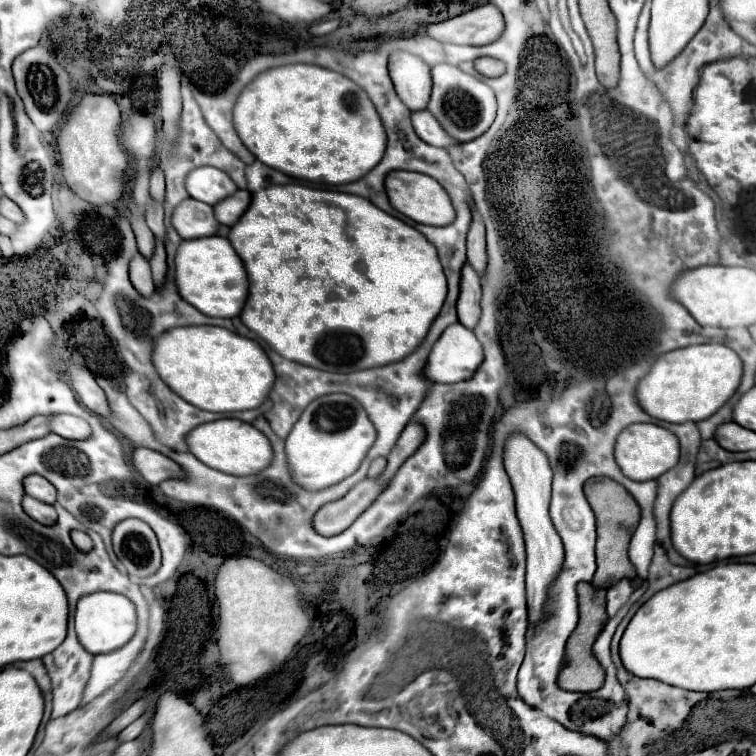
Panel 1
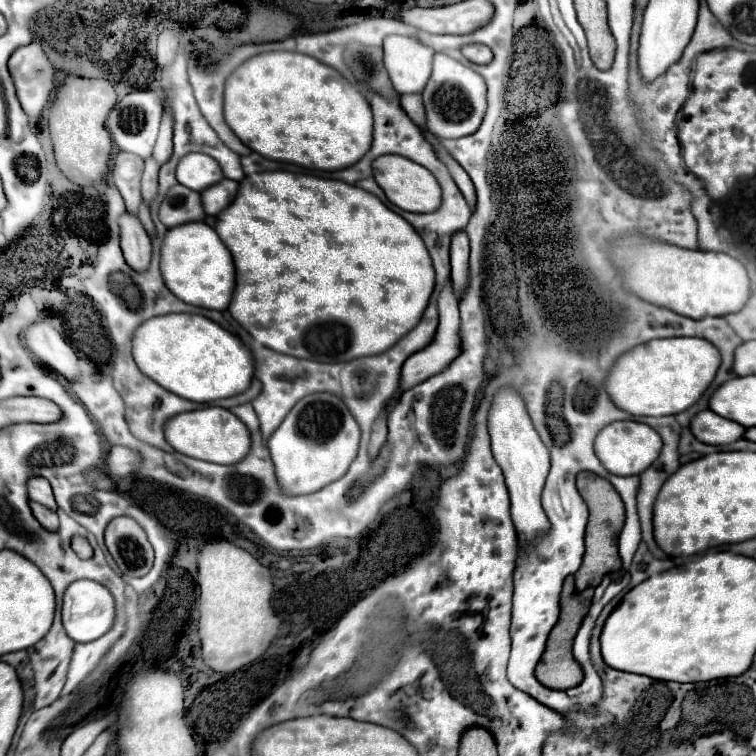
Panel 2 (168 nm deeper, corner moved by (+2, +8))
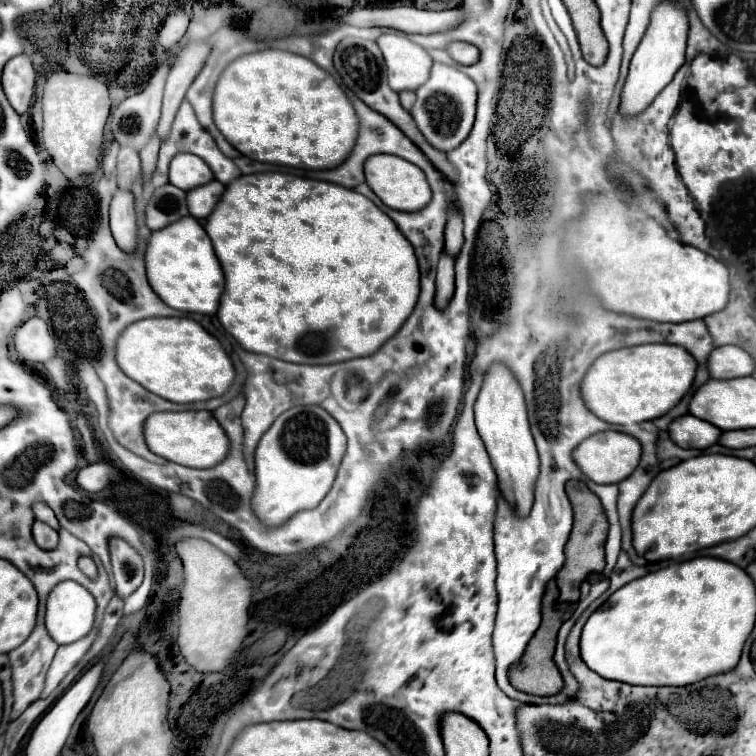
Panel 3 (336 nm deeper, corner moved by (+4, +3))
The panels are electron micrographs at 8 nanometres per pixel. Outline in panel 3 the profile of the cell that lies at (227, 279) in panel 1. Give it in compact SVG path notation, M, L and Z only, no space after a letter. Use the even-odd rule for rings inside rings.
M193 216L151 234L145 266L151 288L165 304L181 312L217 314L219 296L223 294L223 270L219 268L219 260L215 260L215 250L211 248L211 240L207 240L207 232L203 232L203 226Z

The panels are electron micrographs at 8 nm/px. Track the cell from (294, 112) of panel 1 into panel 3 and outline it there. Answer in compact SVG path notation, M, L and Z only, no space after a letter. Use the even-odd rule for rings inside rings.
M271 48L245 54L223 70L215 86L213 118L227 142L247 158L303 170L337 168L343 160L347 160L347 152L351 152L355 146L355 136L359 136L359 120L355 120L355 110L335 78L305 56Z

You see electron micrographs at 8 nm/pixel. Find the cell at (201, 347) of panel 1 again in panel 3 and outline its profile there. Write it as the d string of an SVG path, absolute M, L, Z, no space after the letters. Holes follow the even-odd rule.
M145 318L133 322L117 340L117 364L149 392L177 404L223 396L235 382L235 366L221 342L191 318Z

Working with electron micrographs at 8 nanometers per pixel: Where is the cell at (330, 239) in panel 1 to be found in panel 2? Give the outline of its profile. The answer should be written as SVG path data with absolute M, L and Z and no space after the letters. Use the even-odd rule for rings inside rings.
M265 171L265 173L249 175L239 183L233 203L217 215L215 231L225 243L225 247L231 251L233 263L235 263L237 277L235 277L233 299L229 303L231 317L259 343L263 343L269 349L275 349L277 353L287 353L291 357L333 363L333 361L351 361L367 355L379 355L389 347L393 347L405 333L409 333L419 323L425 311L425 303L429 303L429 297L435 287L431 257L425 245L421 243L421 237L409 227L409 223L405 223L405 219L401 219L395 211L387 209L373 193L363 191L345 181L323 179L323 177L305 175L305 173L289 173L289 171Z

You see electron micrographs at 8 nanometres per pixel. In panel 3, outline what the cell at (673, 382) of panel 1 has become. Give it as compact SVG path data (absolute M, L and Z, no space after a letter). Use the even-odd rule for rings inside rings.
M641 344L599 356L581 382L587 408L609 424L655 420L675 408L695 380L695 358L675 344Z

